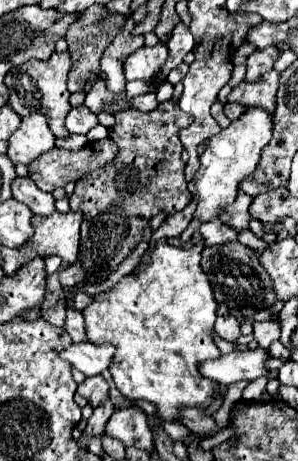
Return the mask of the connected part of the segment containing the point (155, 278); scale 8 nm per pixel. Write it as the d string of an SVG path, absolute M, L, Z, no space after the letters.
M157 240L155 248L151 250L151 260L145 268L137 266L111 290L97 294L83 310L87 340L107 340L117 348L113 364L109 366L117 390L129 400L149 400L157 406L163 420L173 420L179 412L179 406L201 406L215 392L215 382L201 378L197 372L199 362L221 356L211 338L213 322L217 318L217 302L200 264L204 248L204 240L193 244L191 248L175 248L167 244L167 240Z

